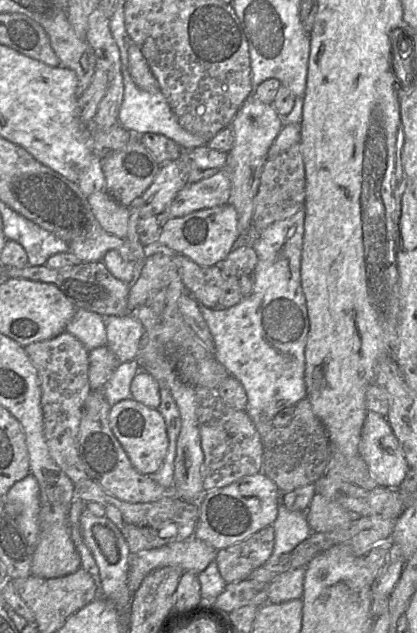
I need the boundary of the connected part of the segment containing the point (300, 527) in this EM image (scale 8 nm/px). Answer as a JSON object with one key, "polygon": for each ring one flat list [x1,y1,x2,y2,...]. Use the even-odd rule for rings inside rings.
{"polygon":[[282,492,278,516,272,527,275,533,274,548,271,556,265,562,268,565,277,565,285,554,290,553,312,533,306,521,305,512,290,511,283,505]]}

